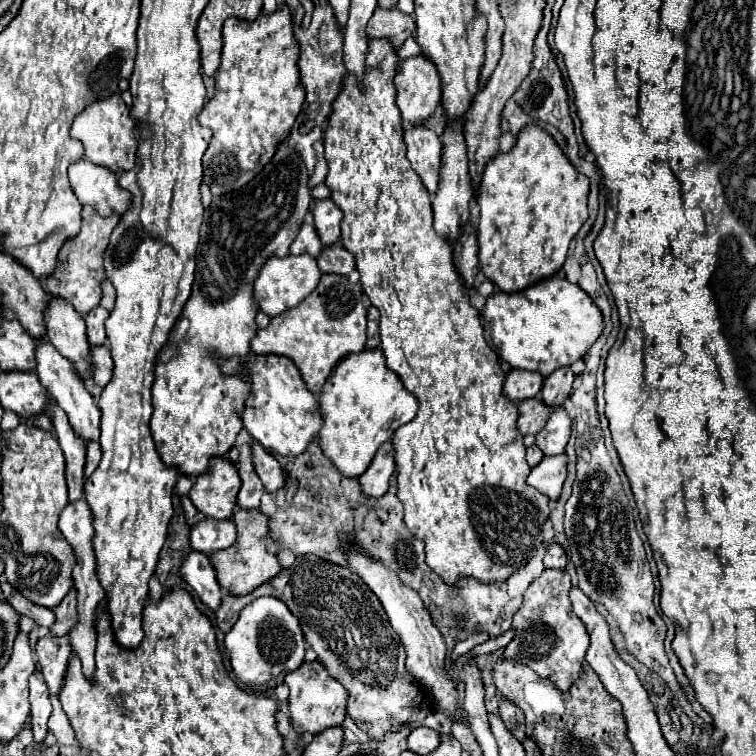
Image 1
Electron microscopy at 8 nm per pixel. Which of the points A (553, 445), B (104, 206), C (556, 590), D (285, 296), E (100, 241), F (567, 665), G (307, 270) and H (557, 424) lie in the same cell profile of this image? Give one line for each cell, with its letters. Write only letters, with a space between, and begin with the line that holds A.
A H
B
C F
D G
E

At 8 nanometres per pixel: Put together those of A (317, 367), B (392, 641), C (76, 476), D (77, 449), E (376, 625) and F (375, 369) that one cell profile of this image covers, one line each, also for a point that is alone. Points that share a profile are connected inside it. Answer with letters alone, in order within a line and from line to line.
A
B E
C D
F

